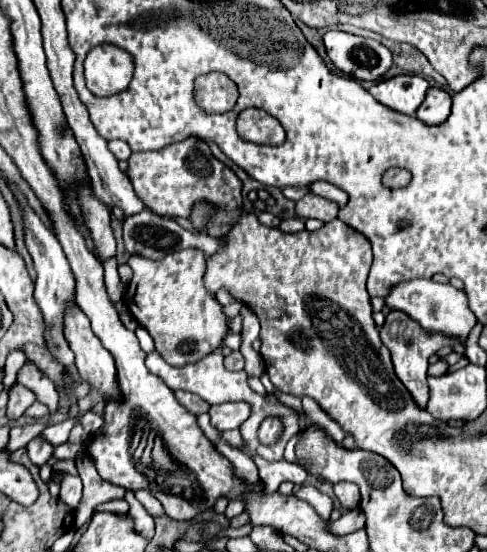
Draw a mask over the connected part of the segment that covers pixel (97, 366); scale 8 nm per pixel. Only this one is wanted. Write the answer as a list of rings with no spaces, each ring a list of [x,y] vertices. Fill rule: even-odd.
[[[71,302],[71,304],[67,306],[67,310],[65,310],[63,330],[65,330],[65,340],[69,342],[69,348],[71,348],[73,354],[75,354],[75,366],[77,366],[77,370],[79,370],[79,376],[81,376],[83,380],[87,380],[89,386],[91,386],[91,392],[89,392],[85,398],[79,400],[79,414],[91,410],[93,404],[99,402],[99,400],[119,398],[119,396],[117,396],[117,390],[115,390],[115,388],[117,388],[117,386],[115,386],[115,378],[113,378],[113,374],[115,374],[113,356],[103,348],[101,340],[93,334],[89,318],[87,318],[87,316],[81,312],[81,308],[79,308],[77,304],[73,304],[73,302]]]

